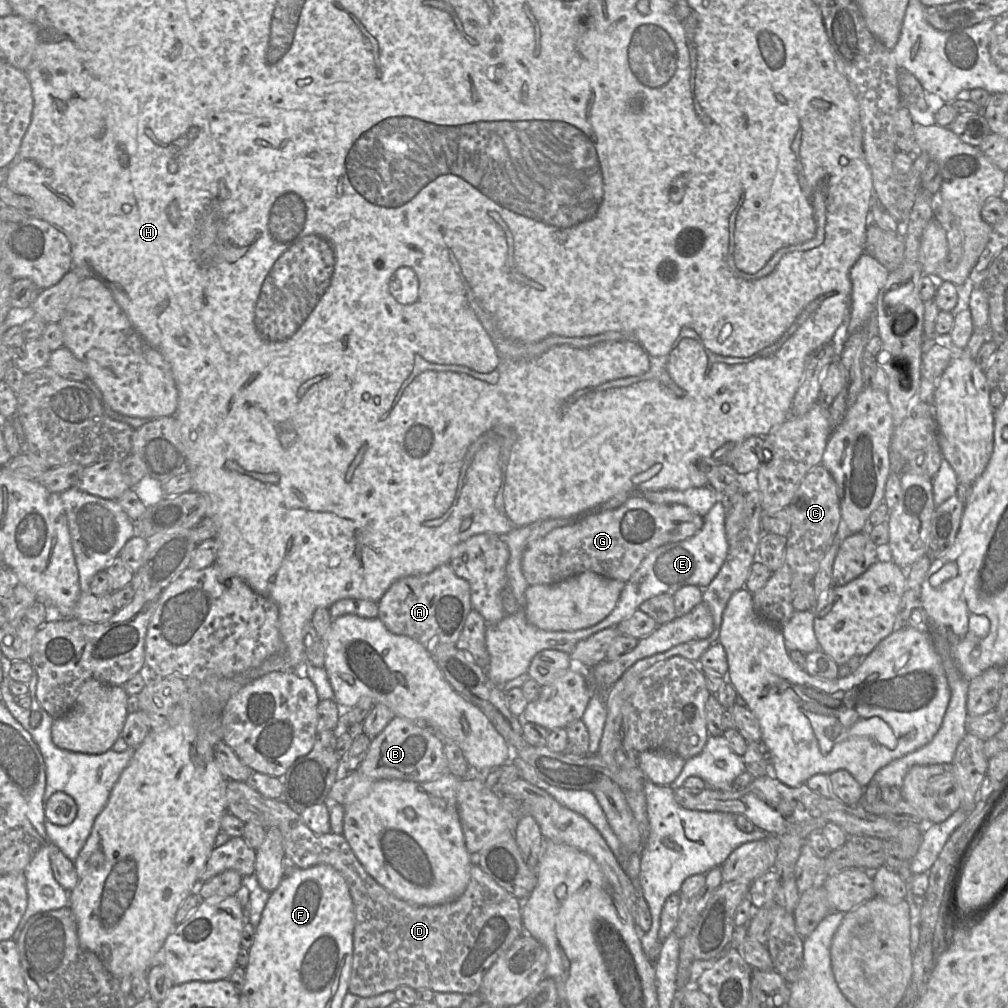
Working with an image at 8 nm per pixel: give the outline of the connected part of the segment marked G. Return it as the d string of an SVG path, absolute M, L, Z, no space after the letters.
M631 494L616 509L588 514L571 525L555 528L544 537L529 543L521 561L522 573L529 585L556 584L586 571L626 582L650 552L660 546L692 537L702 528L703 522L703 517L684 505L654 504L640 494Z

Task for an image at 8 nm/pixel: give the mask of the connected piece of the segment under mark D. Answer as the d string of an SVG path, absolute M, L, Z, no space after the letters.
M228 780L226 799L227 812L237 816L244 823L257 823L265 829L277 827L283 837L285 855L299 868L328 864L344 877L356 916L348 990L354 995L372 997L388 991L394 992L403 985L415 990L431 989L434 992L458 992L464 995L477 993L485 973L524 932L522 901L499 886L477 863L473 862L469 883L457 899L432 906L413 905L395 897L368 874L342 834L315 834L304 823L301 815L291 809L284 800L264 797L246 782L236 780Z

